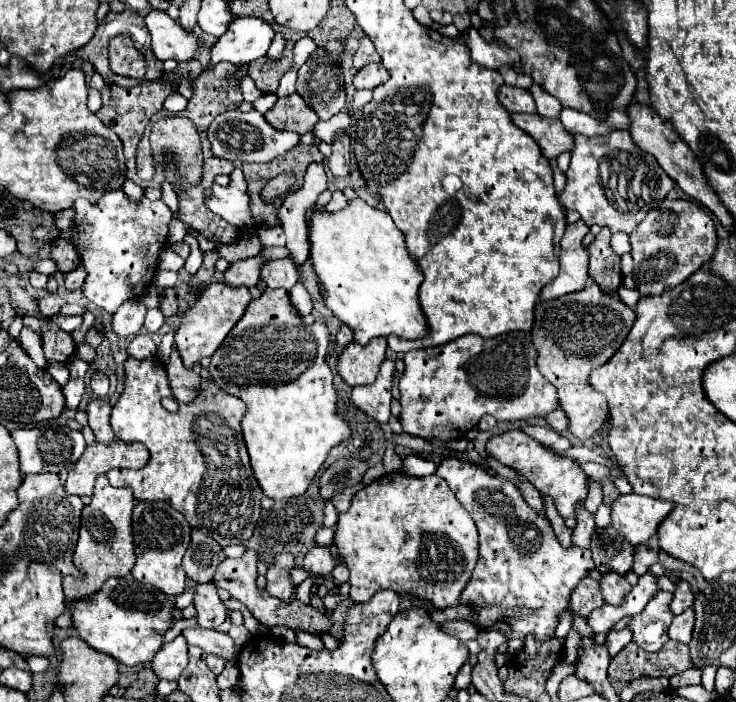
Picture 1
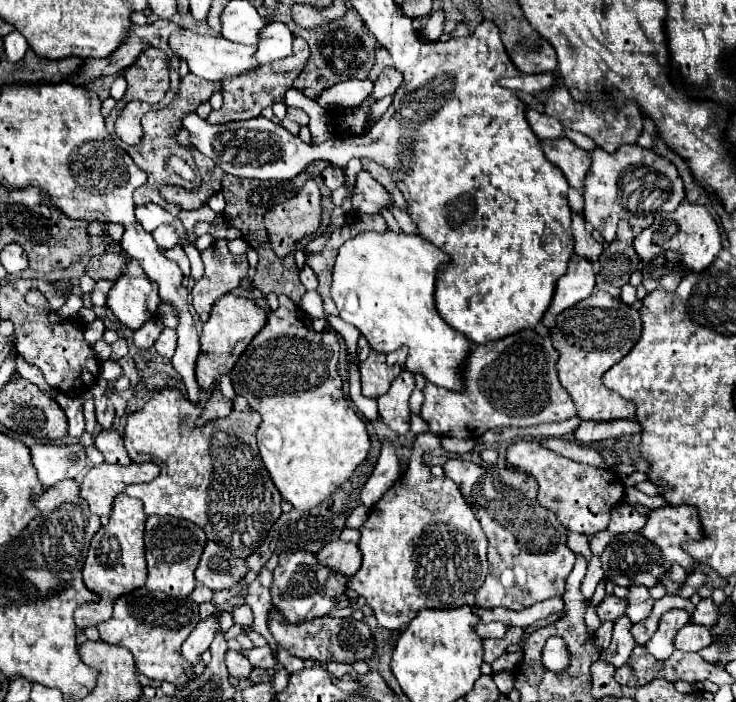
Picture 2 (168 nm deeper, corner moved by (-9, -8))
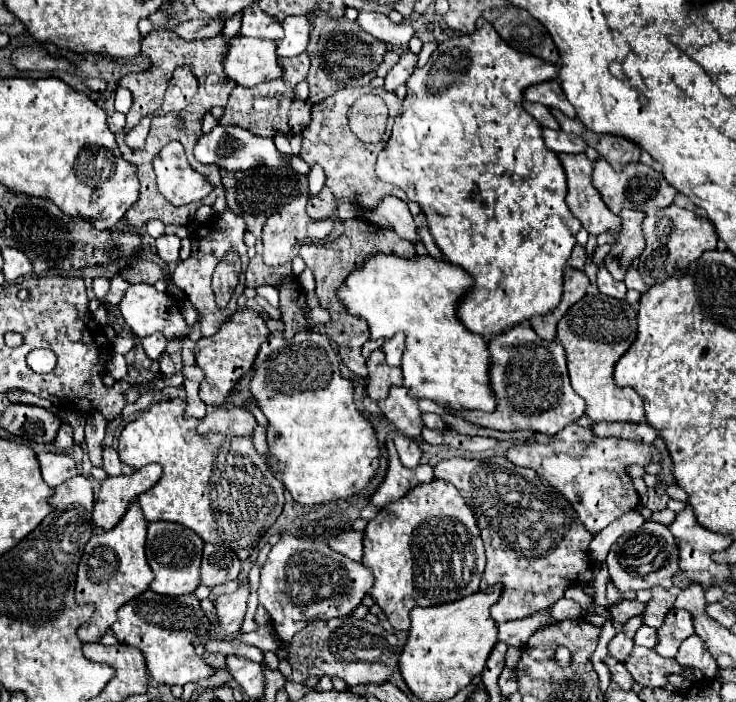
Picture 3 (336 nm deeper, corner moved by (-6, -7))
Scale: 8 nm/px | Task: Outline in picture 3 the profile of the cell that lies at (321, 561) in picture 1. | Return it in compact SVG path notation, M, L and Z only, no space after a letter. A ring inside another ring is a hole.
M346 531L340 533L338 537L330 539L330 547L354 561L362 559L362 541L364 541L364 533L362 531Z

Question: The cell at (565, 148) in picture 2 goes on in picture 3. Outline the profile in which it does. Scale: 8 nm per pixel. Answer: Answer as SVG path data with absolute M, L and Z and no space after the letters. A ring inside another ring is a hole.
M560 155L568 177L568 195L566 205L582 221L584 229L598 237L600 233L620 233L620 217L614 215L596 187L592 185L592 161L586 155Z

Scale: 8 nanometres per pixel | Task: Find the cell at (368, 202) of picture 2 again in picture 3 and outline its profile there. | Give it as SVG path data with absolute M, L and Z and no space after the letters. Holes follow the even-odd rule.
M384 197L374 209L362 209L362 215L366 221L376 223L380 227L390 227L396 231L402 239L410 243L418 243L418 227L408 211L408 205L400 201L398 197Z

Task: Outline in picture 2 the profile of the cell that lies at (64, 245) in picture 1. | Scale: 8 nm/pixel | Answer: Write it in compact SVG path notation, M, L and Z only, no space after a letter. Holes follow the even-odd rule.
M105 252L99 256L93 256L85 262L85 274L93 280L115 280L119 272L123 270L125 256L117 256L117 252Z

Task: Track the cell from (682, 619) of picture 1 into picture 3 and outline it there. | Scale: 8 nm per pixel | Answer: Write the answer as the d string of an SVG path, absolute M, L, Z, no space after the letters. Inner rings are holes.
M692 635L690 639L686 639L682 643L682 647L678 649L676 661L682 667L694 667L700 669L704 677L712 679L718 673L718 663L716 659L710 655L710 651L706 651L706 645L702 643L702 639L698 639L698 635Z

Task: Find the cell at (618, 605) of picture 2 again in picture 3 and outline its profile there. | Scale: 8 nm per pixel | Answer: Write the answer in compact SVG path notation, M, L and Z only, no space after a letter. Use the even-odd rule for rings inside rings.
M622 601L622 603L618 603L616 607L612 607L610 613L612 613L612 617L614 617L614 623L626 623L630 617L642 615L644 607L646 607L646 605L640 603L640 601Z

